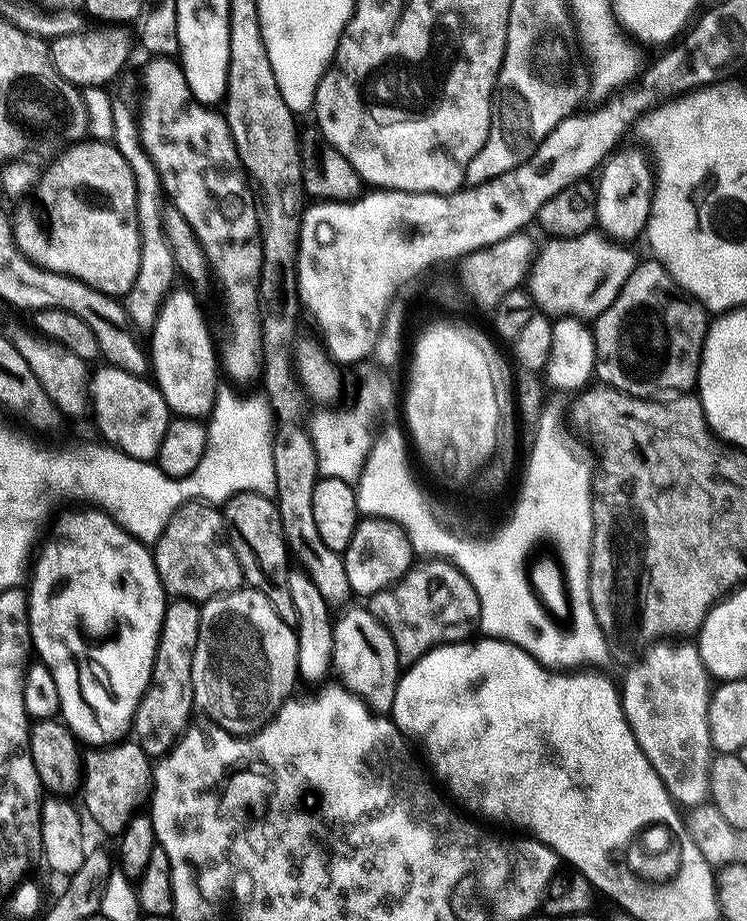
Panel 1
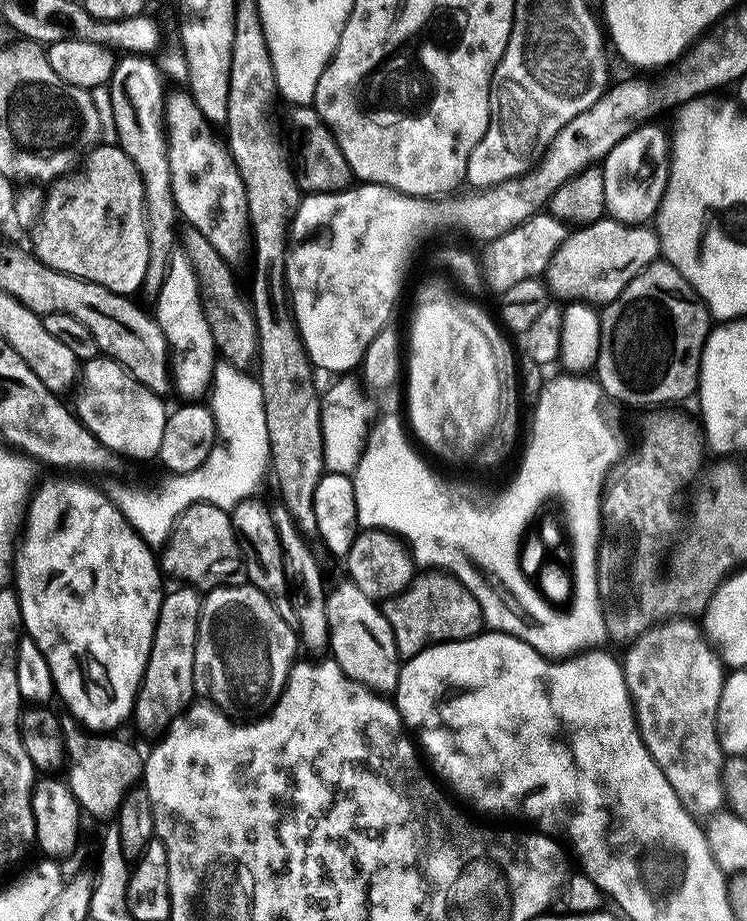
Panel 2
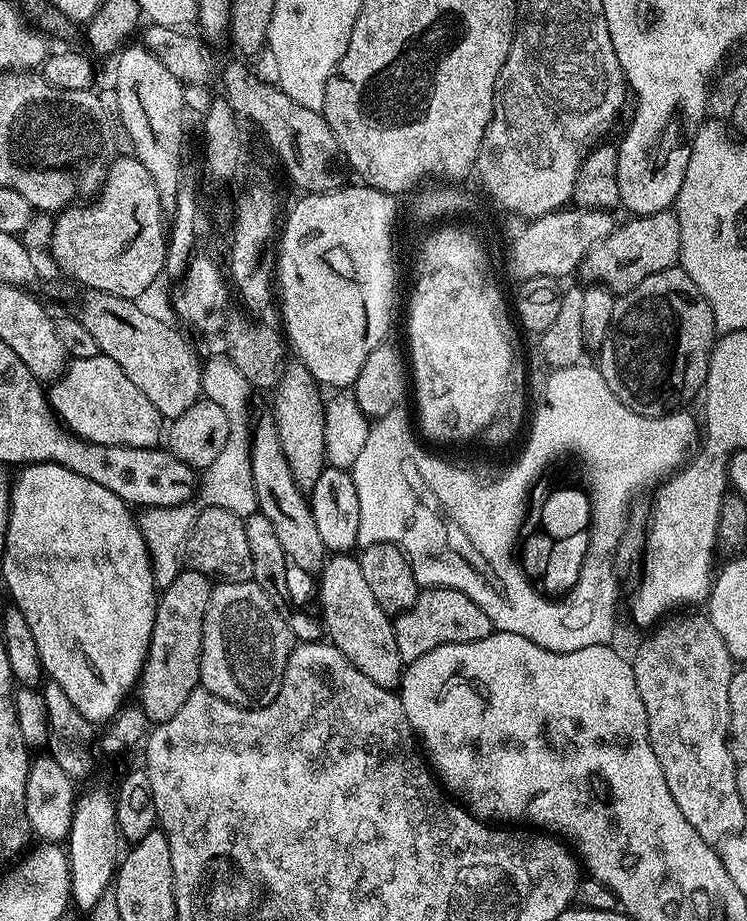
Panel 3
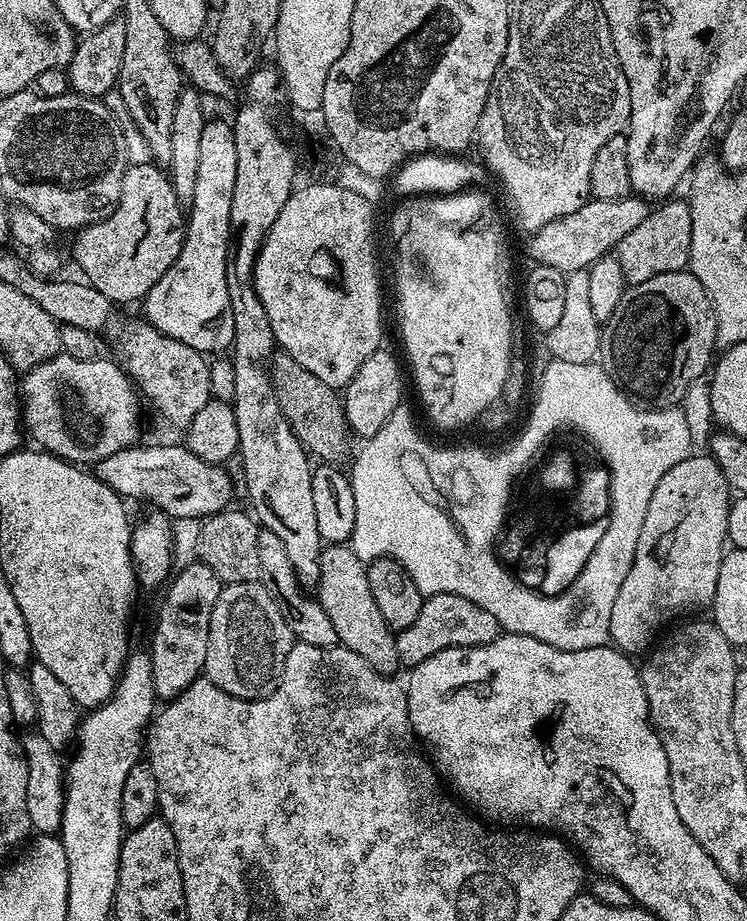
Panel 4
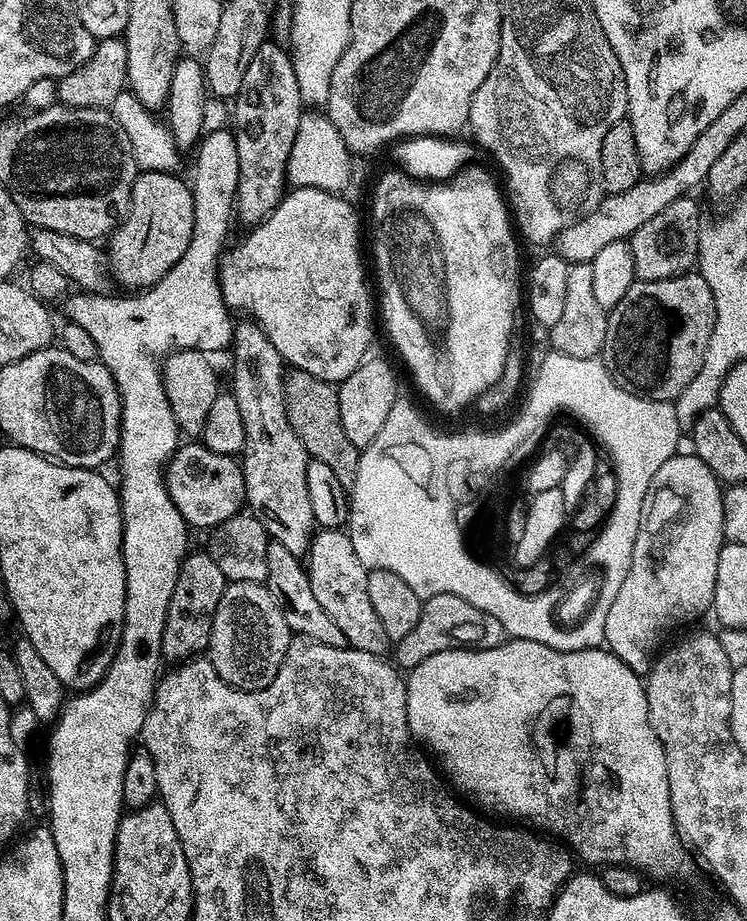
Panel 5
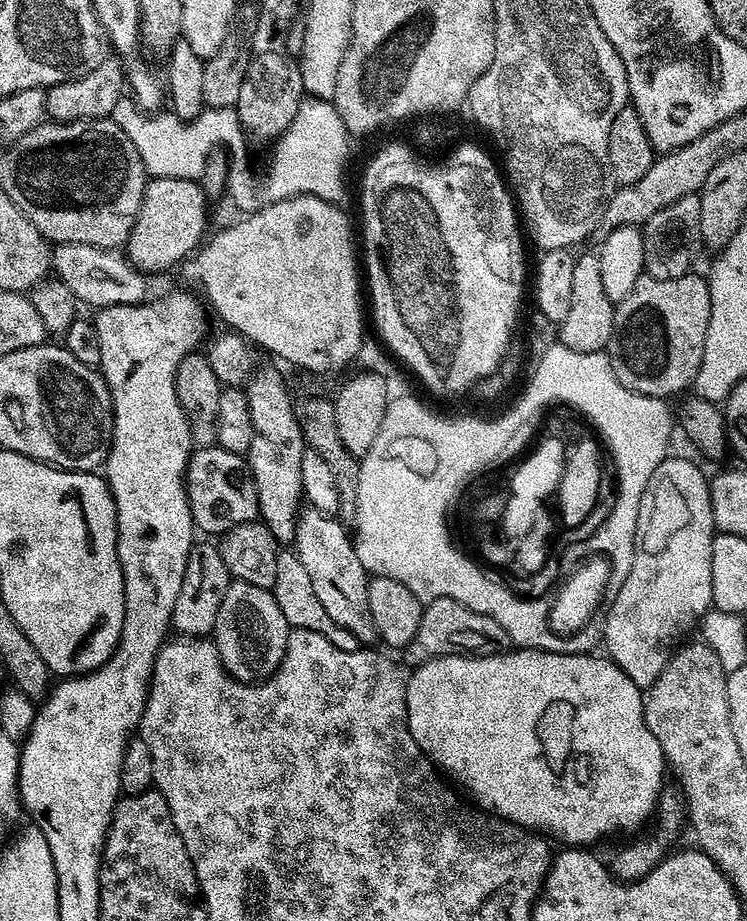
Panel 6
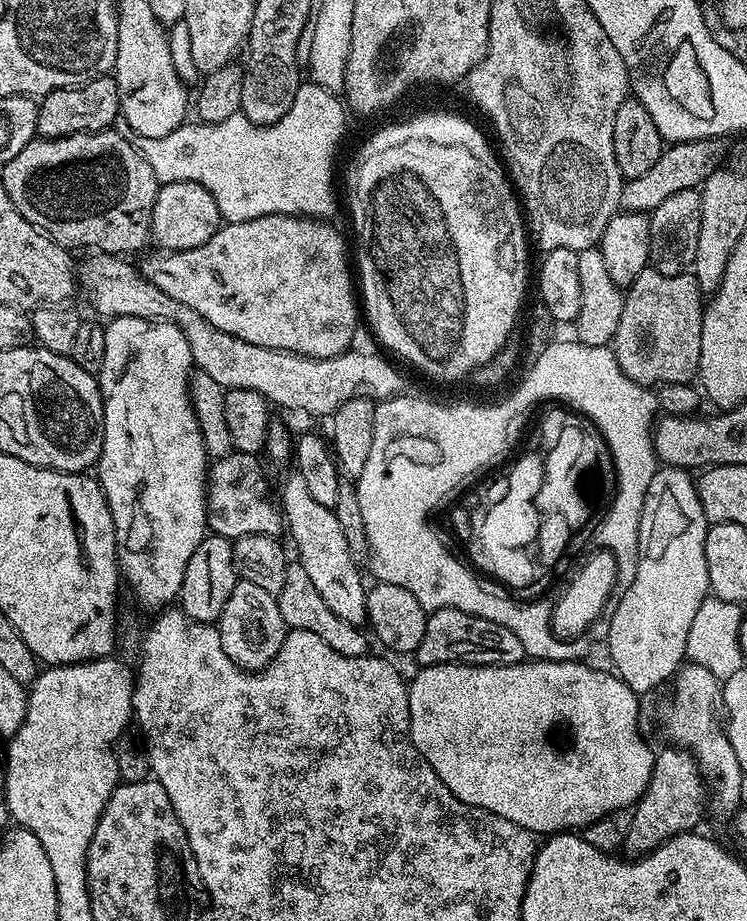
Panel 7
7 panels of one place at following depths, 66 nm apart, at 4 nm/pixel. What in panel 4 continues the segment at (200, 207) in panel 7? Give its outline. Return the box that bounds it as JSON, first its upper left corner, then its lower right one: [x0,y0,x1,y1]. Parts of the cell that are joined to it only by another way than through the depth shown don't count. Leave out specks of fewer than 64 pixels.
[72,163,186,305]

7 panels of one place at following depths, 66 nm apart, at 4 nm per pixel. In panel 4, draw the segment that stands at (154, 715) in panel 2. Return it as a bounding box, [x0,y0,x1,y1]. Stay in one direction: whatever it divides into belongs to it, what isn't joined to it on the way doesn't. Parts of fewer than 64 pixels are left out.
[152,562,222,701]

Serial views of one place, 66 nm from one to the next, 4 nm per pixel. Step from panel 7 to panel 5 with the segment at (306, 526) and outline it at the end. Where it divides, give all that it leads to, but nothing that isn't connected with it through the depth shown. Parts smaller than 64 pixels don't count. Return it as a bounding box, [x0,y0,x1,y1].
[306,528,390,656]

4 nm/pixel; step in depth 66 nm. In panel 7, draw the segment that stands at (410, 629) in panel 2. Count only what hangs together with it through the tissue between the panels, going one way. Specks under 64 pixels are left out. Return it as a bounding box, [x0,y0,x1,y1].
[414,608,525,666]

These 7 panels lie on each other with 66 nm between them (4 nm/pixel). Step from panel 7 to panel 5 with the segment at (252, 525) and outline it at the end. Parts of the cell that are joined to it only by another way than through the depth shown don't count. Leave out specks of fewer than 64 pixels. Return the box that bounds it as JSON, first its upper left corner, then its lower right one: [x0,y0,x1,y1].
[164,442,246,529]

